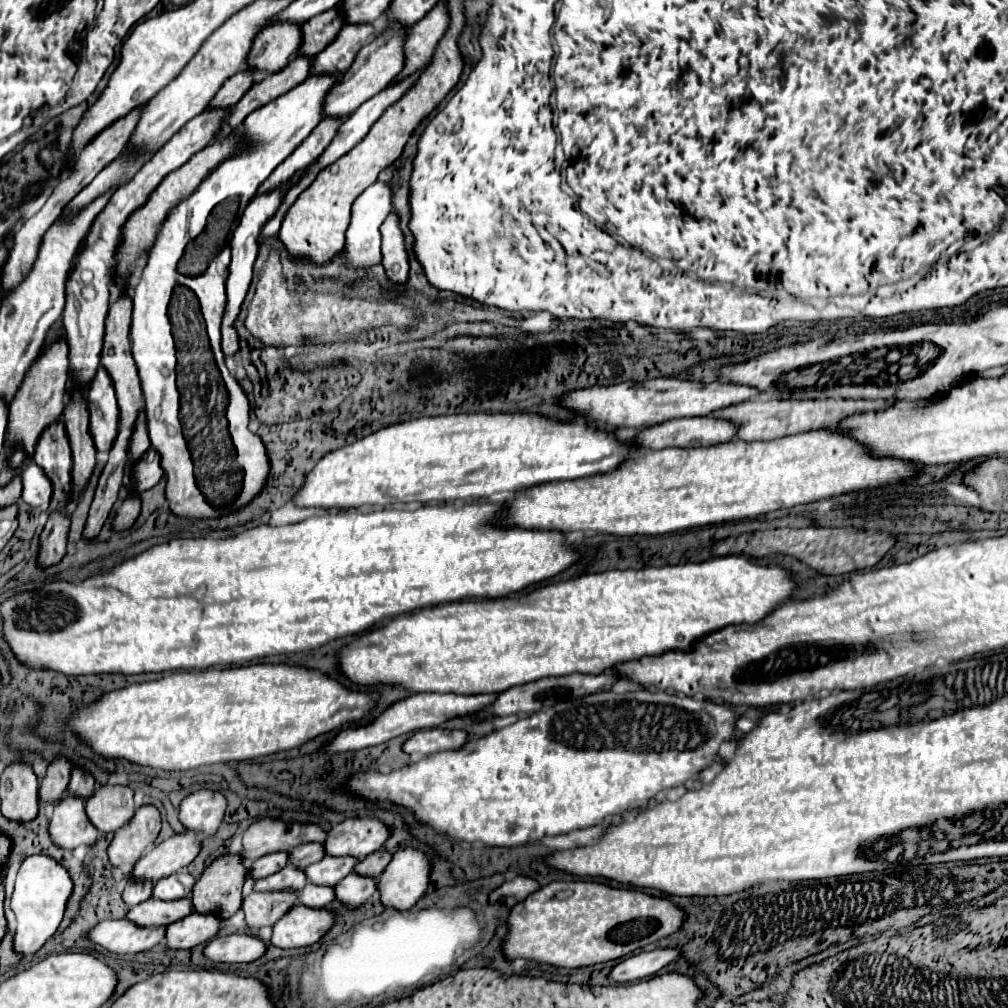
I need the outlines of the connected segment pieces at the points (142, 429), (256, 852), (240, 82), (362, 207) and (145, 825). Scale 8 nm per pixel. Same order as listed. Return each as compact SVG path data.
M144 416L138 418L136 426L138 426L138 428L134 428L134 436L132 436L132 440L130 440L132 462L136 462L136 460L150 448L150 438L148 438L148 430L146 430L146 420L144 420Z
M264 818L244 832L244 848L240 852L246 866L250 866L260 856L272 852L290 852L304 842L324 842L326 834L318 826L288 826L286 822Z
M244 70L236 76L232 76L230 80L224 82L224 86L218 90L216 98L212 100L212 108L226 108L226 106L234 106L238 104L238 100L254 86L254 70Z
M374 182L358 196L358 200L352 206L350 226L346 230L346 254L344 256L348 260L348 266L370 266L370 264L380 262L382 258L380 226L388 218L390 212L392 212L392 188L386 182Z
M142 806L136 810L130 824L120 828L114 834L114 840L108 848L110 864L118 868L128 868L136 864L146 846L156 840L160 832L160 814L154 806Z

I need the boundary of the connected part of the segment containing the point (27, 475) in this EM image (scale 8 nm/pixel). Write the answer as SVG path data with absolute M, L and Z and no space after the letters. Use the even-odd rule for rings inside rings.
M32 462L28 470L22 474L22 500L34 508L46 508L52 496L52 484L48 476L42 470L36 470L36 464Z

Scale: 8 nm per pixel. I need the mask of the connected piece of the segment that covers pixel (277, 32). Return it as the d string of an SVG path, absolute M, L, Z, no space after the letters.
M276 22L270 28L264 28L248 58L248 68L258 70L282 70L290 58L302 46L302 24L296 22Z

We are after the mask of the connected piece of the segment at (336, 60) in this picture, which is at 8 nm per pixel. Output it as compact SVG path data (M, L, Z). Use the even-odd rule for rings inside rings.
M352 24L344 26L336 36L334 44L326 46L318 56L314 56L312 74L322 72L346 72L354 62L354 56L362 46L366 46L376 36L376 28L372 24Z

